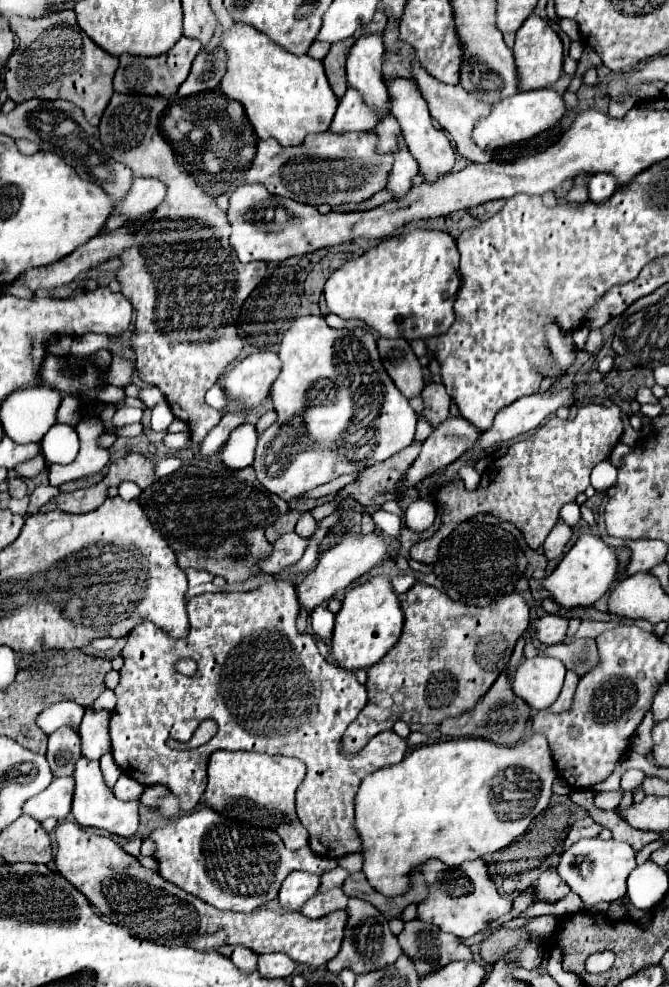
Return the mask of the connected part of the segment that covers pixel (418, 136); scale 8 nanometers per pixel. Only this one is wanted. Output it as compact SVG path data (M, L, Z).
M390 80L390 82L386 82L386 86L388 86L388 92L392 96L392 114L404 132L408 150L418 162L418 168L420 168L420 174L424 176L424 182L436 182L438 178L446 176L454 166L454 148L452 148L446 132L436 130L432 126L432 116L428 112L426 100L410 82Z

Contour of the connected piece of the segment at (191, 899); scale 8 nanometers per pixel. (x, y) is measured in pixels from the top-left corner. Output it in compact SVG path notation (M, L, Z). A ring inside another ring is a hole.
M64 822L56 828L56 868L76 886L90 904L110 922L128 926L132 936L166 946L190 946L194 950L218 950L224 944L246 946L256 954L284 952L294 962L312 968L324 966L342 944L346 928L346 910L332 912L324 918L310 920L302 912L274 912L258 908L250 914L222 912L200 898L186 894L178 886L166 882L158 872L144 868L138 858L124 852L112 838L82 830L80 824Z

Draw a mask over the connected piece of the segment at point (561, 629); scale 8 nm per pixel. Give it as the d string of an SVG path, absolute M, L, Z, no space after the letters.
M544 614L528 630L528 636L550 646L550 644L558 644L566 638L566 628L568 628L566 618L560 618L560 616L554 616L554 614Z

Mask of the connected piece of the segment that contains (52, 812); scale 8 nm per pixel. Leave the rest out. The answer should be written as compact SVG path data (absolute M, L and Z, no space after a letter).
M54 778L54 782L40 792L38 796L30 798L24 804L24 814L34 816L36 820L46 820L50 816L62 820L68 816L74 796L74 778Z

